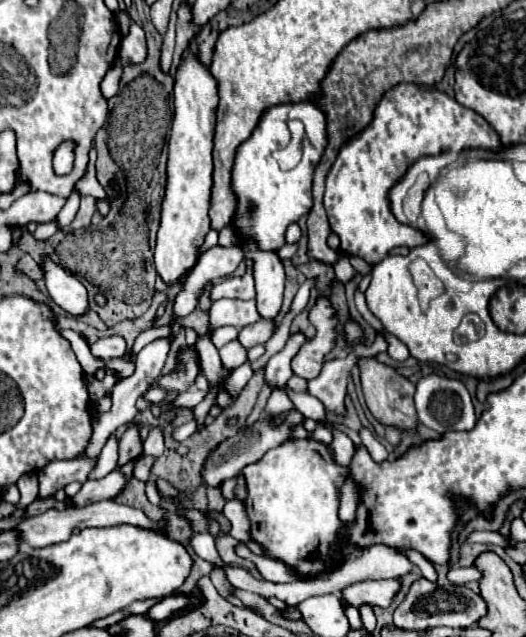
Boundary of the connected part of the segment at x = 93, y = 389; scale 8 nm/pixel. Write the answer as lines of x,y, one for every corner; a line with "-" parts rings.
110,371
106,373
106,379
104,379
104,381
98,381
98,379
92,377
92,375
84,375
84,383
86,383
86,389
88,389
90,401
96,405
96,403
98,403
98,401
112,389
112,385
114,385
114,377
112,377

